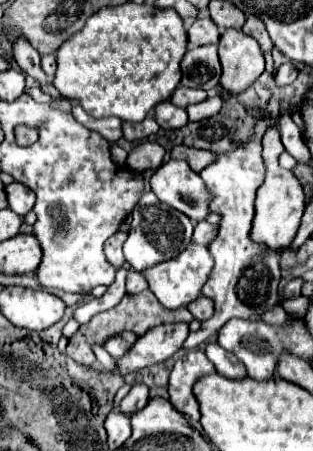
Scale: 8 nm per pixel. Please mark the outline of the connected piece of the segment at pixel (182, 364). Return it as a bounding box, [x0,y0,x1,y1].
[168,349,214,427]

